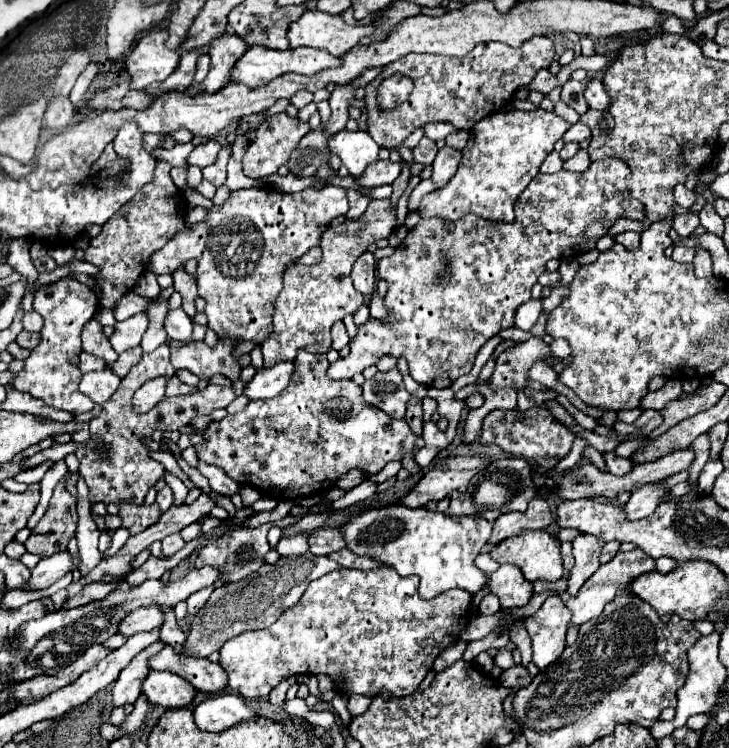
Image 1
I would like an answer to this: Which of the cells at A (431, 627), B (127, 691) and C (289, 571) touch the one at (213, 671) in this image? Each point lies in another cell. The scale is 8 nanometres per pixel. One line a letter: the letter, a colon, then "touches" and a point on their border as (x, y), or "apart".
A: touches (226, 673)
B: touches (153, 654)
C: touches (195, 656)

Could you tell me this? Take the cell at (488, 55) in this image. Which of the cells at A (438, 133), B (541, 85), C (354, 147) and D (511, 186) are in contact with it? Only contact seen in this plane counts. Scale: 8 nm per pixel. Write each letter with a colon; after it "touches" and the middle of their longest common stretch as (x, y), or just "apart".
A: touches (443, 121)
B: touches (535, 74)
C: touches (373, 139)
D: touches (483, 118)

